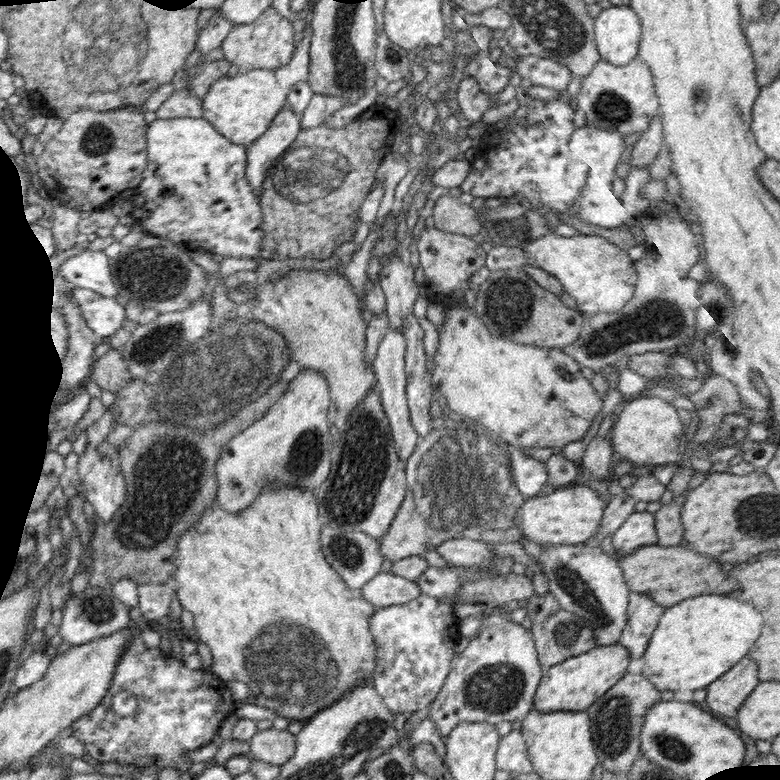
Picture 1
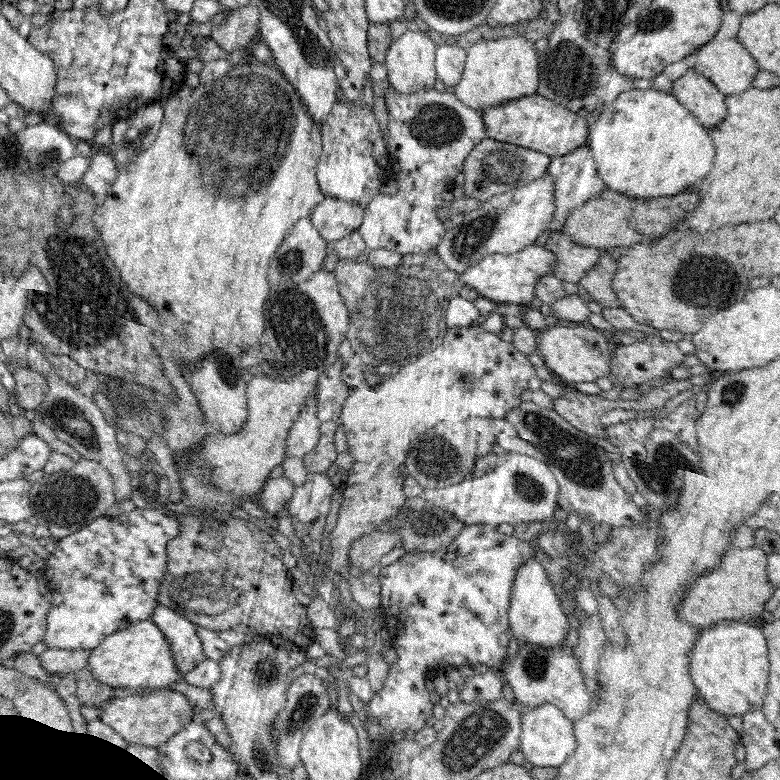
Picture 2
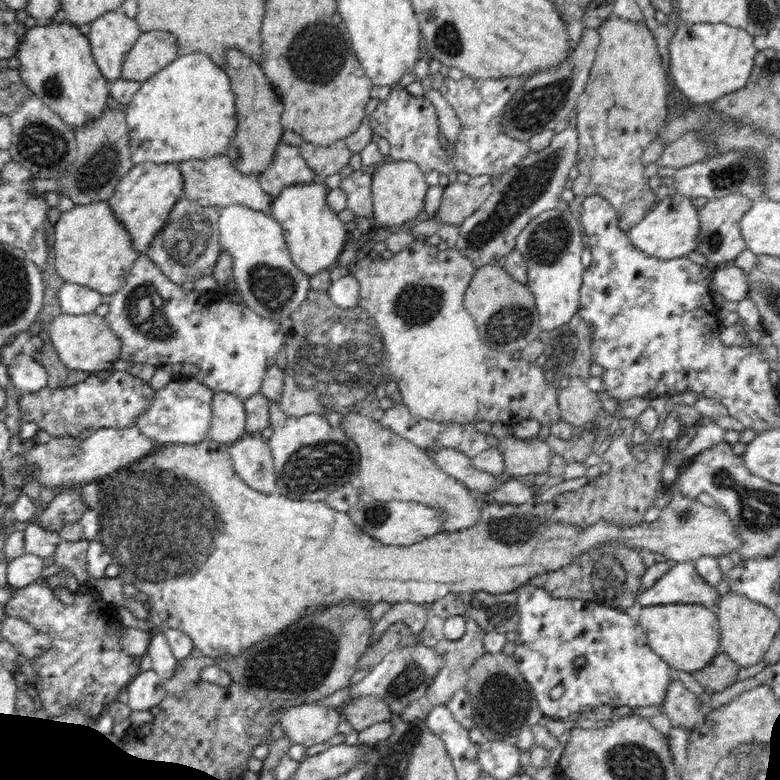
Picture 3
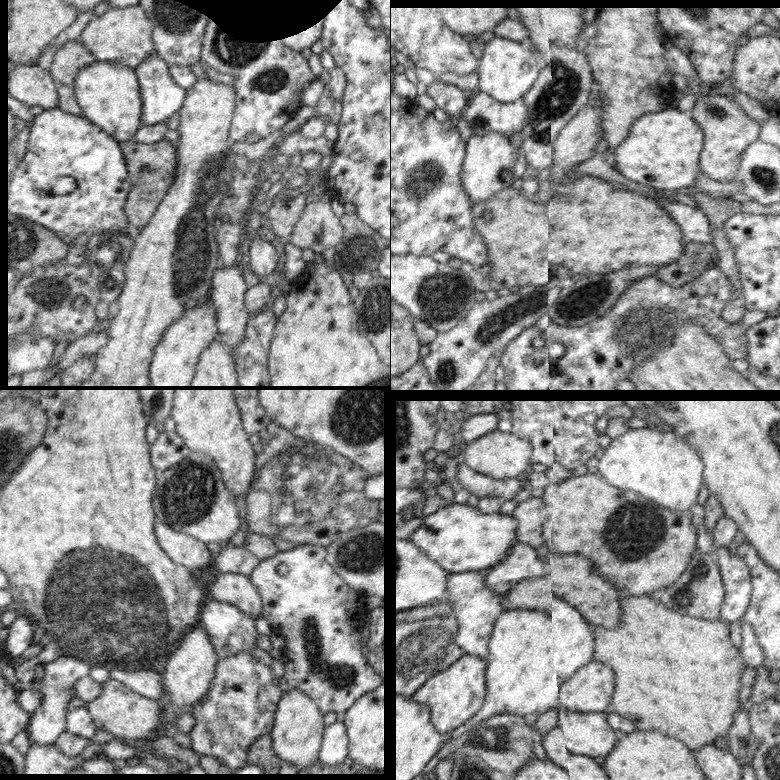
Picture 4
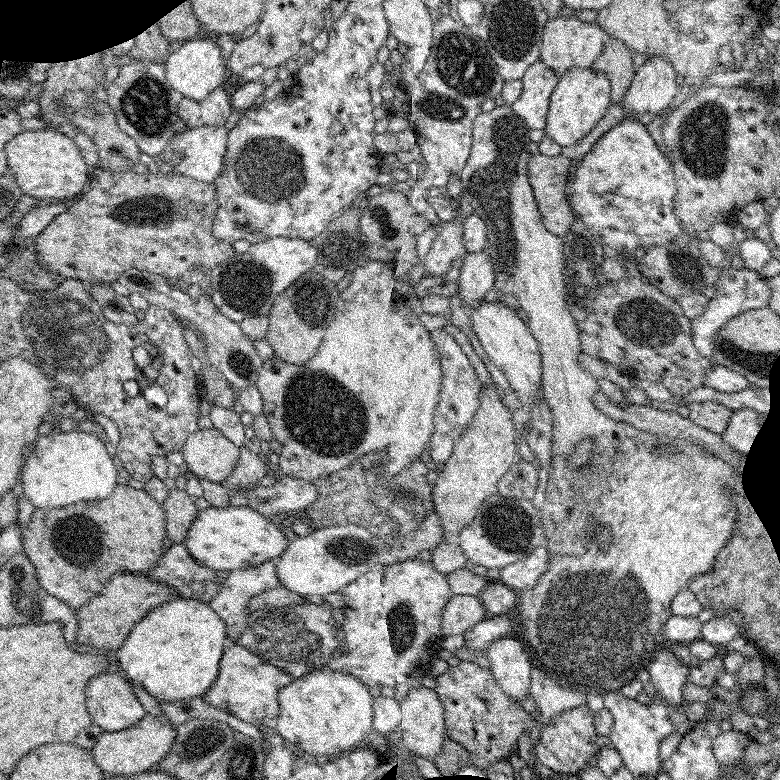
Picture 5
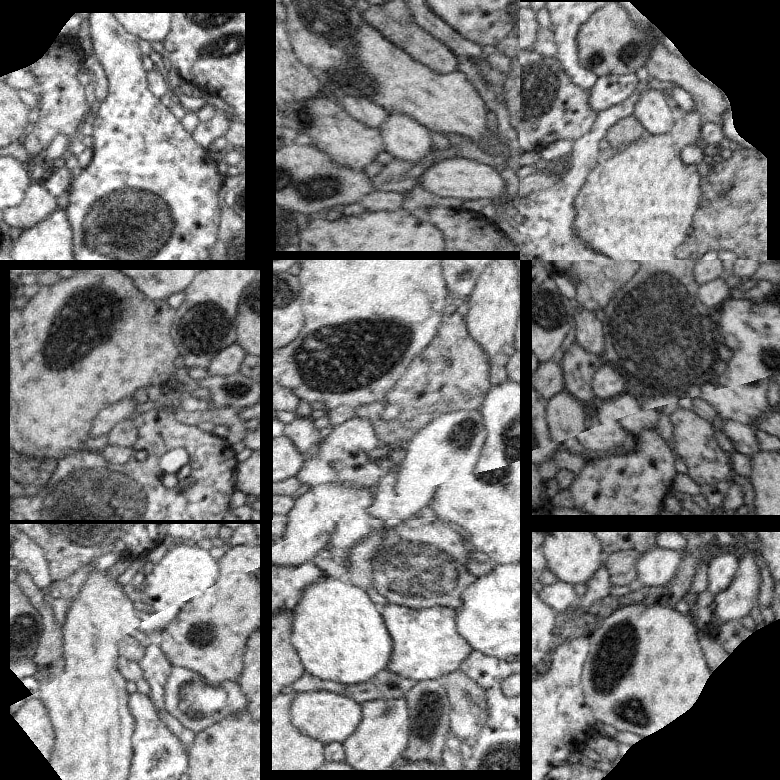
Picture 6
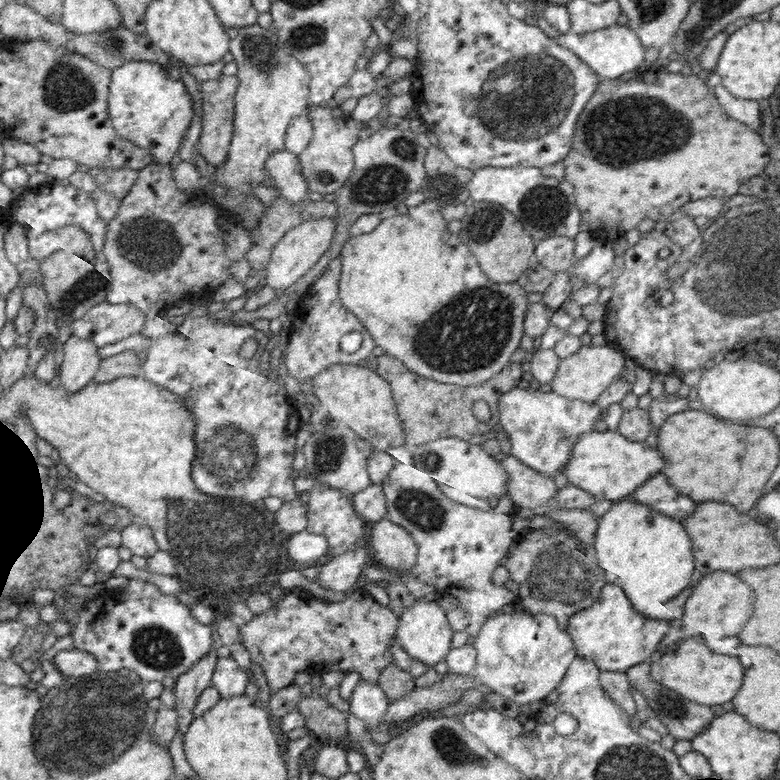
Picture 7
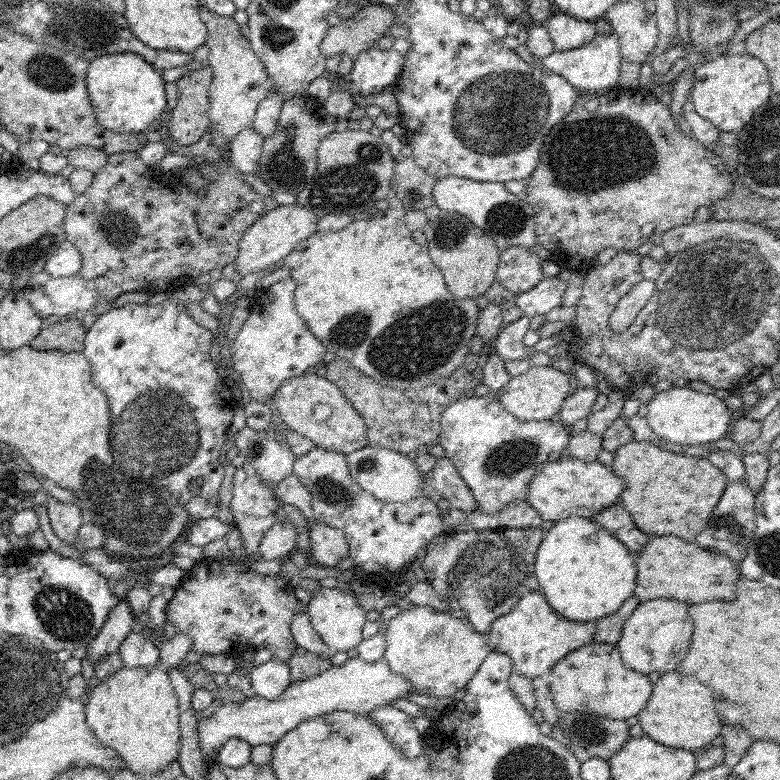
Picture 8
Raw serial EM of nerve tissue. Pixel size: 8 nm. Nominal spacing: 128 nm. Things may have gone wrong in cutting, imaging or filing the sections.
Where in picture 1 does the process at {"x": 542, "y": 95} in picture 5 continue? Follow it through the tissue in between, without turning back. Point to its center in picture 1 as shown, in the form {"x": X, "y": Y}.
{"x": 262, "y": 155}

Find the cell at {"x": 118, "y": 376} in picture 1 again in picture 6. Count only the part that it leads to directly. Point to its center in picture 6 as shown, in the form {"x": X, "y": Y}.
{"x": 624, "y": 132}

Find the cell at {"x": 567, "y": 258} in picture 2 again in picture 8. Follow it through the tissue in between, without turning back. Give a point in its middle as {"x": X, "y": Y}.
{"x": 615, "y": 520}

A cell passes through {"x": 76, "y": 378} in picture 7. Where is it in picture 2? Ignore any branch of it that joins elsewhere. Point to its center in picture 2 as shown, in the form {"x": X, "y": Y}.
{"x": 3, "y": 305}

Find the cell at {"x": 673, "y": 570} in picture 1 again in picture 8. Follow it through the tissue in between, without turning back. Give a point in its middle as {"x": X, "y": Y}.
{"x": 667, "y": 567}

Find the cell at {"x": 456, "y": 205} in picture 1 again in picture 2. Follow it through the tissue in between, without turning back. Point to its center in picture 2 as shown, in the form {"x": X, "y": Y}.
{"x": 365, "y": 551}

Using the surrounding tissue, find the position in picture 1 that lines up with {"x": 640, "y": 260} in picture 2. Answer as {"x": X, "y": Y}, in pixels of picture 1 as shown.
{"x": 705, "y": 536}

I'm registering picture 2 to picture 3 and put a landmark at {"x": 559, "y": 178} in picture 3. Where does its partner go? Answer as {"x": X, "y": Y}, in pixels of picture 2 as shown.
{"x": 589, "y": 499}

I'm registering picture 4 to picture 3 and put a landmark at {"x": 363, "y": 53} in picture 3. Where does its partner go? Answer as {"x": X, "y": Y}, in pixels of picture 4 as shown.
{"x": 637, "y": 485}

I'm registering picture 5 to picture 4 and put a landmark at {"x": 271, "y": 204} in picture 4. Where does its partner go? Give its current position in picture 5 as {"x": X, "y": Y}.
{"x": 430, "y": 218}

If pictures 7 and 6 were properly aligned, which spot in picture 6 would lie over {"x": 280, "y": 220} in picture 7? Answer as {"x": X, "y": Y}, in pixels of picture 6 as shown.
{"x": 443, "y": 144}

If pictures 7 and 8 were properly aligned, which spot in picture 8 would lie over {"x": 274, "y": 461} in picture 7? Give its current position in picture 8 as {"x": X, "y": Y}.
{"x": 203, "y": 442}

